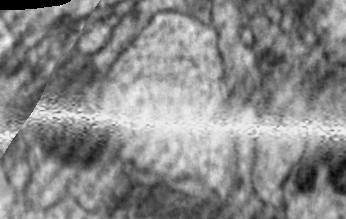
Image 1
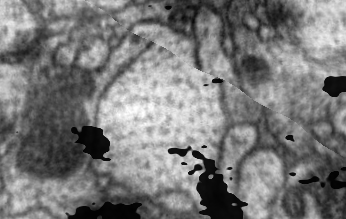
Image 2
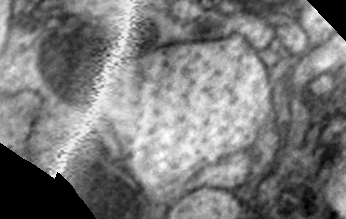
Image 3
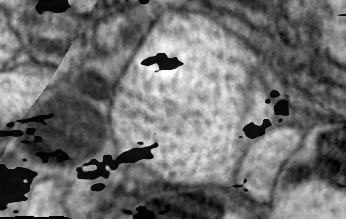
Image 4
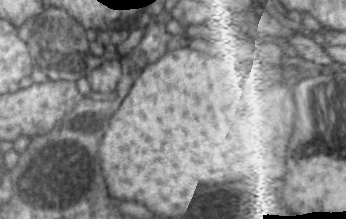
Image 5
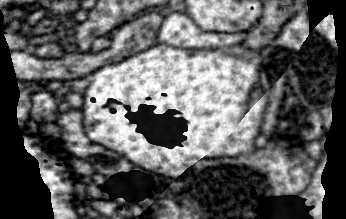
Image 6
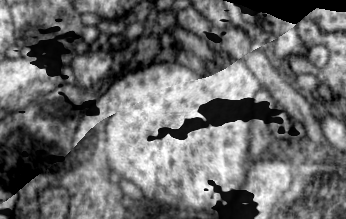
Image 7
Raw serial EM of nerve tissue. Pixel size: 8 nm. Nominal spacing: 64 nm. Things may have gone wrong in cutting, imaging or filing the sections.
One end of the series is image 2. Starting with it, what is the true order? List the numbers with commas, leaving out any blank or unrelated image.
2, 1, 6, 3, 4, 5, 7

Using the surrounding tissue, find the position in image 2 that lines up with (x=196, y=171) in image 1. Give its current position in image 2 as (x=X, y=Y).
(x=178, y=185)

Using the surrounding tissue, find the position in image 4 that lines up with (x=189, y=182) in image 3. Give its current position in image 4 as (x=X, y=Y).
(x=235, y=151)

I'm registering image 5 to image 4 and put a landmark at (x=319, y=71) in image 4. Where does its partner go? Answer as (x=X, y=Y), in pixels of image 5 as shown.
(x=318, y=36)

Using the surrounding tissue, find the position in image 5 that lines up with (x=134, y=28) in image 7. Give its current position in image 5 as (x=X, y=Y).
(x=136, y=33)

